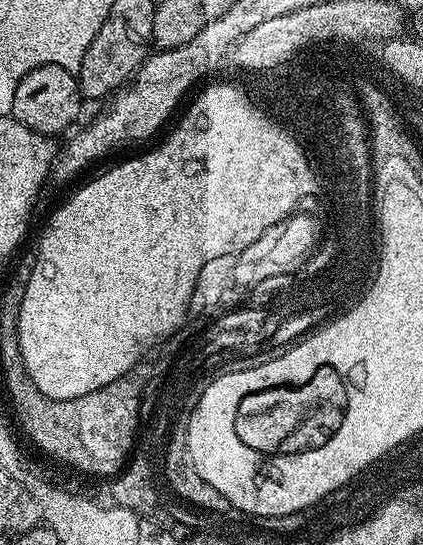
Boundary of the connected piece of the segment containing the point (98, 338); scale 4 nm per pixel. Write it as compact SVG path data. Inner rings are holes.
M211 89L209 93L199 90L197 95L198 100L187 109L178 128L159 147L135 159L126 159L111 171L88 180L63 207L55 209L50 224L43 229L18 315L20 353L24 357L28 377L32 377L40 393L56 399L87 395L94 393L94 387L103 387L106 379L114 379L118 371L126 371L126 367L130 367L130 363L134 363L134 359L138 359L138 355L142 355L154 339L164 339L178 326L177 320L184 317L184 309L188 306L190 287L194 287L194 275L198 275L198 267L202 267L206 259L214 259L214 255L222 255L222 251L242 252L242 243L250 243L250 239L254 239L266 223L274 223L274 219L278 219L278 215L282 215L282 211L286 211L298 195L306 195L306 191L314 187L314 179L310 179L310 171L306 171L306 159L302 159L302 151L294 147L293 134L285 126L267 125L262 115L250 112L249 106L239 99L238 91L234 89Z

